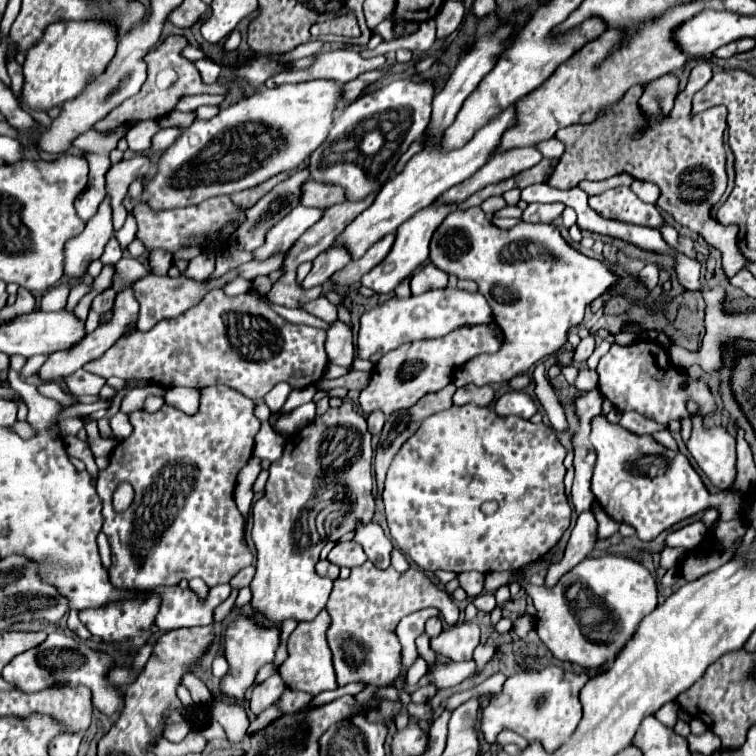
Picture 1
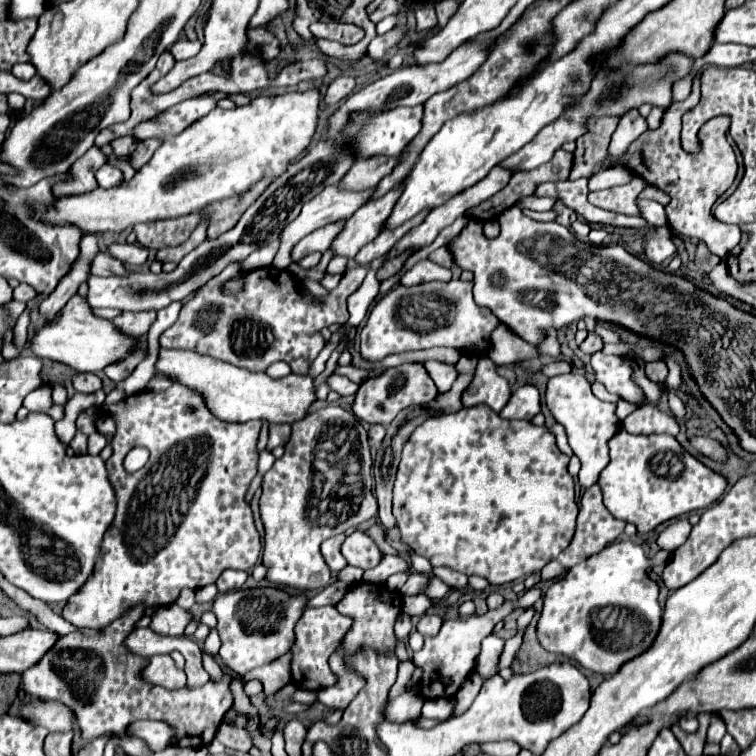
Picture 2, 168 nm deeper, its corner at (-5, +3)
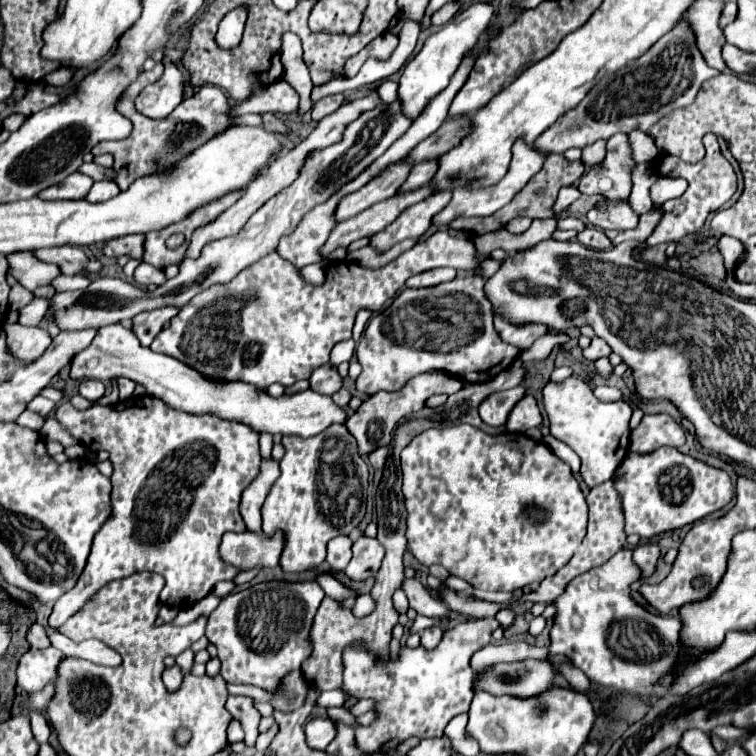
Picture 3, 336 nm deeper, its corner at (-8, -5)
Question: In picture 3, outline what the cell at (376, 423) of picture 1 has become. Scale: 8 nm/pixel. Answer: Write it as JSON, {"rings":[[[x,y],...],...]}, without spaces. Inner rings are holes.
{"rings":[[[380,448],[380,450],[374,450],[374,452],[368,456],[368,462],[370,462],[372,468],[378,470],[378,468],[384,466],[386,458],[388,458],[388,448]]]}

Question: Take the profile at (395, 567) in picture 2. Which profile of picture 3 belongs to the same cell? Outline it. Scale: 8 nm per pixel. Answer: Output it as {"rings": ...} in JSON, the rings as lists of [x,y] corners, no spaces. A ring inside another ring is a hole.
{"rings":[[[416,578],[404,580],[404,592],[408,596],[410,608],[416,610],[416,614],[436,618],[442,624],[448,624],[448,620],[450,620],[448,606],[444,606],[440,600],[436,600]]]}

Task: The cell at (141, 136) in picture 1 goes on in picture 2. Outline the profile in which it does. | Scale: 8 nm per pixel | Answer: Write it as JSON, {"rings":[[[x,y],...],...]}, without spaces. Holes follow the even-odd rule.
{"rings":[[[125,136],[125,138],[117,138],[111,142],[113,150],[115,150],[115,156],[125,156],[125,154],[131,154],[135,148],[137,148],[139,140],[133,138],[133,136]]]}

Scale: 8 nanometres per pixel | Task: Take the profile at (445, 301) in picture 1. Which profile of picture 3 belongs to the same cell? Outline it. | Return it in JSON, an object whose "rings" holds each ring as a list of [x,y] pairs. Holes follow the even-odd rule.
{"rings":[[[478,274],[454,278],[432,288],[404,288],[386,310],[370,318],[356,346],[356,356],[362,366],[356,390],[366,396],[380,390],[396,392],[414,376],[428,370],[442,370],[462,382],[494,378],[518,358],[520,350],[500,338],[492,320],[492,302],[486,298],[484,278]]]}

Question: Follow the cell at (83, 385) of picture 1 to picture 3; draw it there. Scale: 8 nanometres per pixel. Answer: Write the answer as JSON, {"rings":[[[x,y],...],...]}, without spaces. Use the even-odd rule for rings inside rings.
{"rings":[[[84,380],[84,382],[80,382],[80,394],[86,400],[94,402],[104,396],[104,384],[100,380]]]}

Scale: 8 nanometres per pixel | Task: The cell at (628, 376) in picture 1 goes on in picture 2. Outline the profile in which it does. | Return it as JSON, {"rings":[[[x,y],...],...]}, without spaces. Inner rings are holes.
{"rings":[[[595,352],[591,356],[591,366],[593,366],[595,378],[603,382],[609,392],[637,406],[645,402],[645,392],[633,380],[633,368],[625,360],[625,356],[605,356],[601,352]]]}

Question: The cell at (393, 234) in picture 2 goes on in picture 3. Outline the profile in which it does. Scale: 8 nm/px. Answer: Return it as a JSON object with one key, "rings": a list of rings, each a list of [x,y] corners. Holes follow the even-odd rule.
{"rings":[[[434,194],[424,202],[406,208],[390,226],[372,236],[370,246],[378,250],[388,250],[392,244],[406,238],[420,238],[430,226],[432,216],[436,216],[450,202],[452,194]]]}

